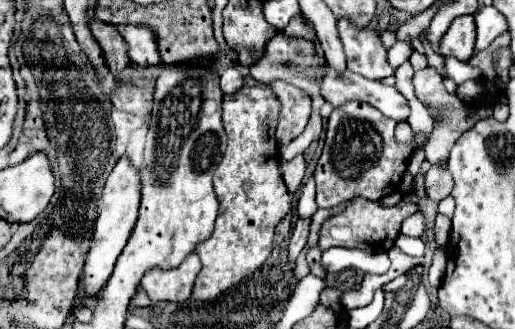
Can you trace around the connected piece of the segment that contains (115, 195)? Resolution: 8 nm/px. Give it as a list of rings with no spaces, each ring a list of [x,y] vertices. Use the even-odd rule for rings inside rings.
[[[120,158],[106,180],[102,198],[98,200],[98,218],[94,224],[94,238],[92,238],[92,246],[88,250],[88,256],[82,266],[82,276],[80,276],[80,290],[84,298],[92,298],[100,294],[100,290],[106,286],[114,270],[114,264],[118,256],[122,254],[122,248],[126,246],[126,240],[136,224],[138,206],[140,206],[140,172],[138,168],[130,166],[126,158]]]

